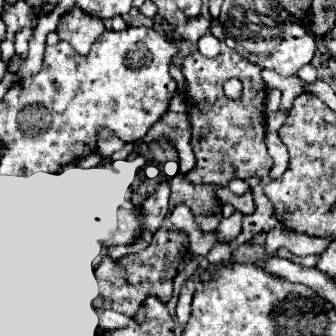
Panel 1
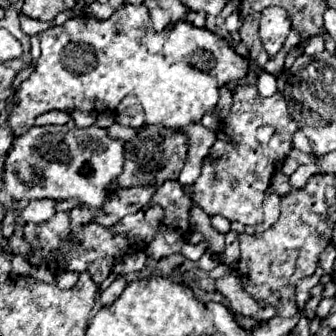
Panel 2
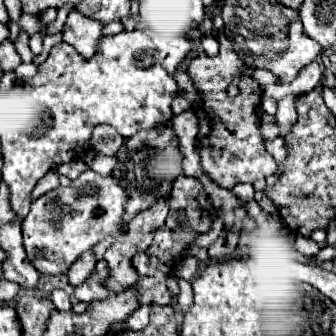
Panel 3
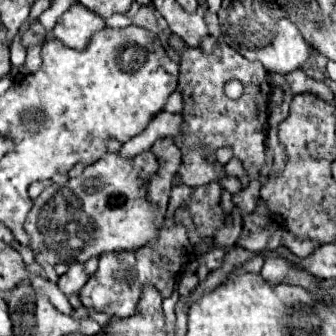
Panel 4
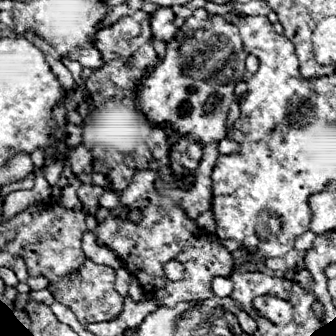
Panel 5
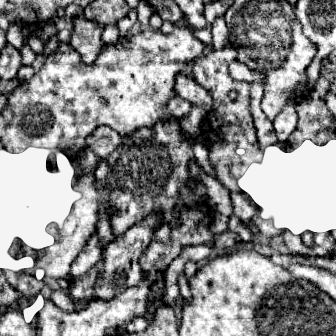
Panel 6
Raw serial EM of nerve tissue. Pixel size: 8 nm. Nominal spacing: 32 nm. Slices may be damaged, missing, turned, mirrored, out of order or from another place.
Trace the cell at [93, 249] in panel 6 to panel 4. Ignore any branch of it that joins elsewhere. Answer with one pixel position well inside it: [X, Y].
[70, 283]

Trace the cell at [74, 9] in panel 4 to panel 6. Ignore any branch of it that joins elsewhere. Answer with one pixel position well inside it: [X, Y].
[87, 39]

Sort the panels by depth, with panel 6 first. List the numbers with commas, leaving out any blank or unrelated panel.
6, 3, 2, 1, 5, 4

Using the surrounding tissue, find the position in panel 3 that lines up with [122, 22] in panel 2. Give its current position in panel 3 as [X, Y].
[53, 67]

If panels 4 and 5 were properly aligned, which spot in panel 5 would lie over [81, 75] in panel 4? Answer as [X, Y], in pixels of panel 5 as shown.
[295, 178]

